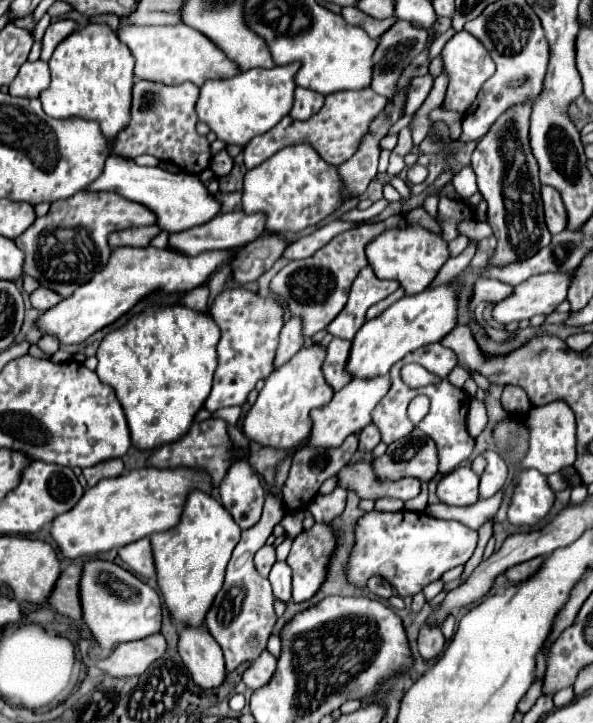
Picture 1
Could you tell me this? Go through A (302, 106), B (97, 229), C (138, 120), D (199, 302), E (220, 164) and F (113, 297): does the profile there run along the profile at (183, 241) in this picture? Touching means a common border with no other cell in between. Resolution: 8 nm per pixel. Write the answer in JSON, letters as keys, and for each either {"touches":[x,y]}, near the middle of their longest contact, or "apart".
{"A":"apart","B":"apart","C":"apart","D":"apart","E":"apart","F":{"touches":[200,252]}}

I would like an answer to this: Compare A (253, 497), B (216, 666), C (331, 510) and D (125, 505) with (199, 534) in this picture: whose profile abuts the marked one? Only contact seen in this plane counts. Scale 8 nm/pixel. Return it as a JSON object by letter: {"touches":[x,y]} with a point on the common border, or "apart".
{"A":{"touches":[230,514]},"B":{"touches":[191,625]},"C":"apart","D":{"touches":[182,510]}}

